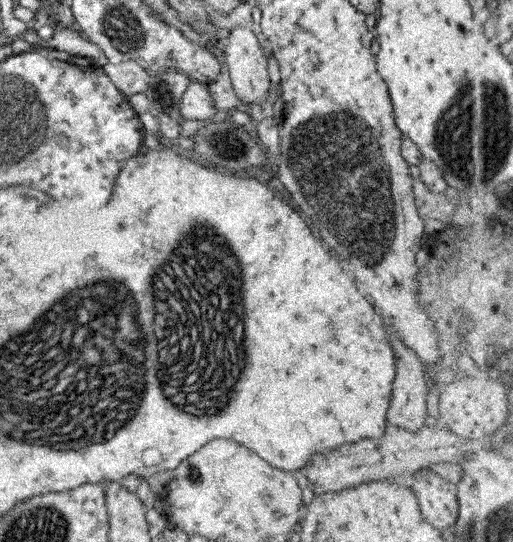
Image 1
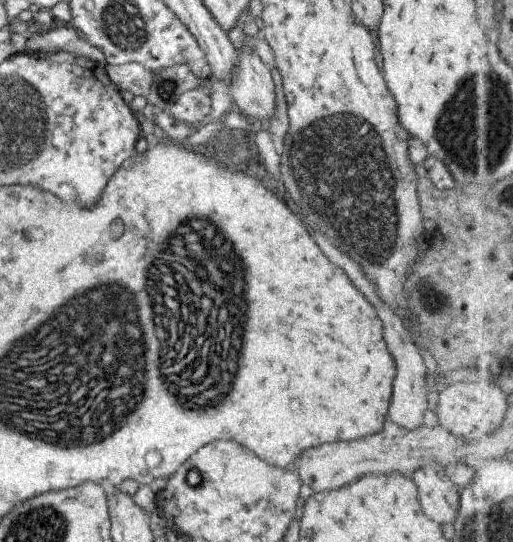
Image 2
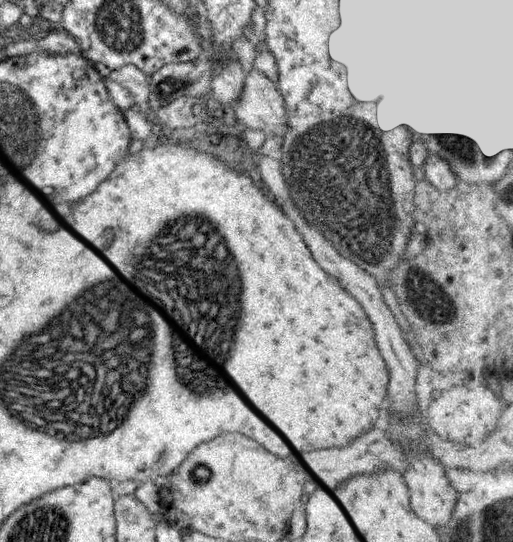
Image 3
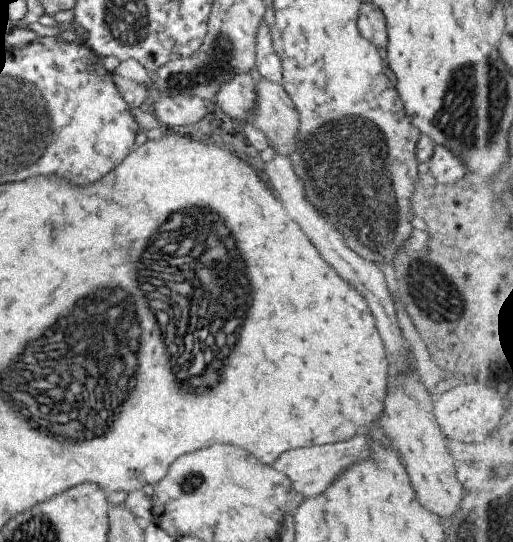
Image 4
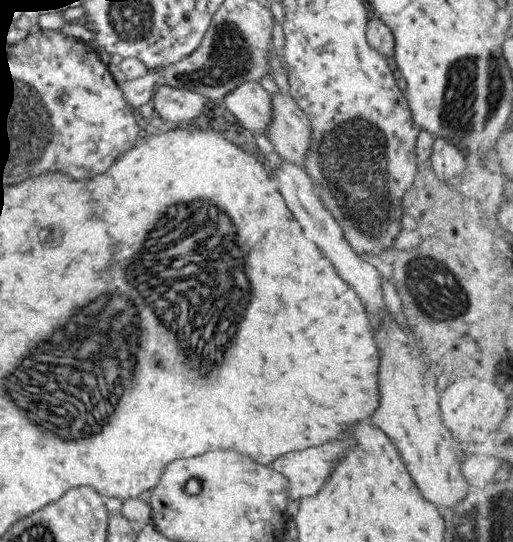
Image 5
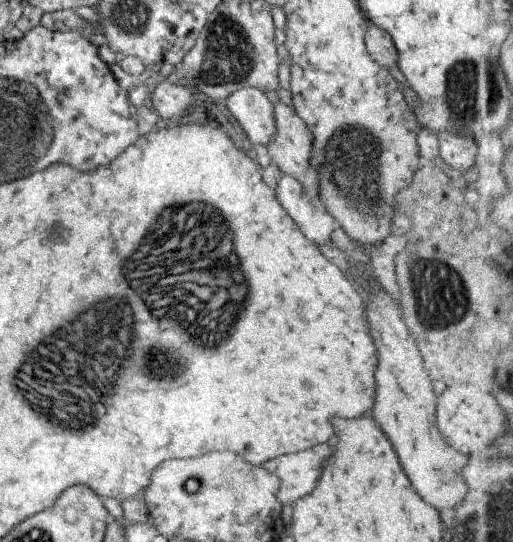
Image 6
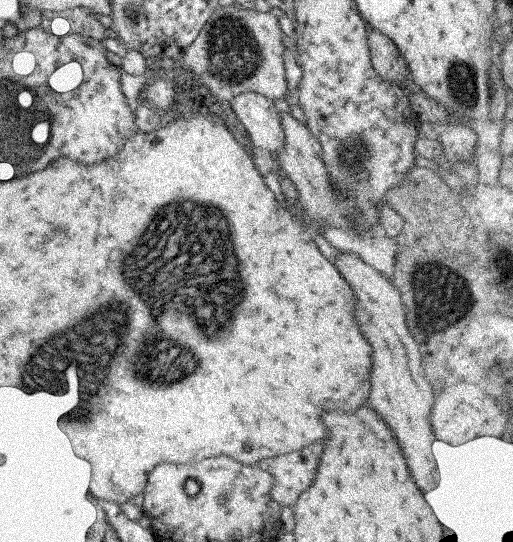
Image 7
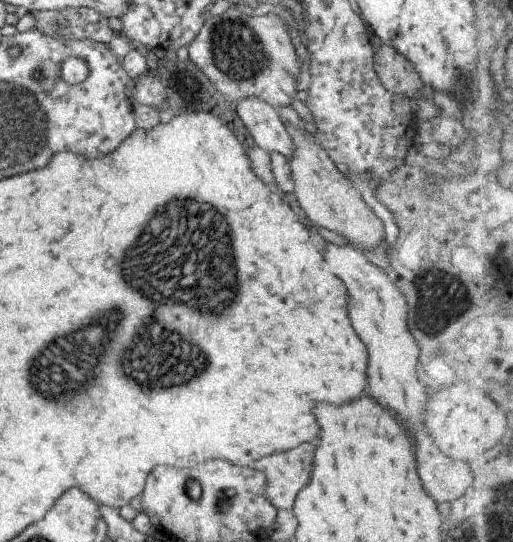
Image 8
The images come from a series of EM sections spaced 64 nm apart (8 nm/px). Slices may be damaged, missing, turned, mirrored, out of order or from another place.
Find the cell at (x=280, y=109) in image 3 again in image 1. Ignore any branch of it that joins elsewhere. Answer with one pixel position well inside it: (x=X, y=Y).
(x=248, y=66)

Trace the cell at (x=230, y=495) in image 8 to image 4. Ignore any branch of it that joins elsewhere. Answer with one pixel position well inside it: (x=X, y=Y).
(x=222, y=495)

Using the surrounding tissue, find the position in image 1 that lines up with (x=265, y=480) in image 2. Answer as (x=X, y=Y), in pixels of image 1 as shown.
(x=264, y=481)

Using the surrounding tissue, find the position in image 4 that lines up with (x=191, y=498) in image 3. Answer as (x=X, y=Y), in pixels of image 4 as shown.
(x=184, y=504)

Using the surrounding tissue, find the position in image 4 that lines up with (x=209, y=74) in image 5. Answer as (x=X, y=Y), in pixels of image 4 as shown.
(x=205, y=75)

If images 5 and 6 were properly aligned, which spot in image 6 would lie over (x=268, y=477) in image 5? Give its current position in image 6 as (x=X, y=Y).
(x=265, y=477)

